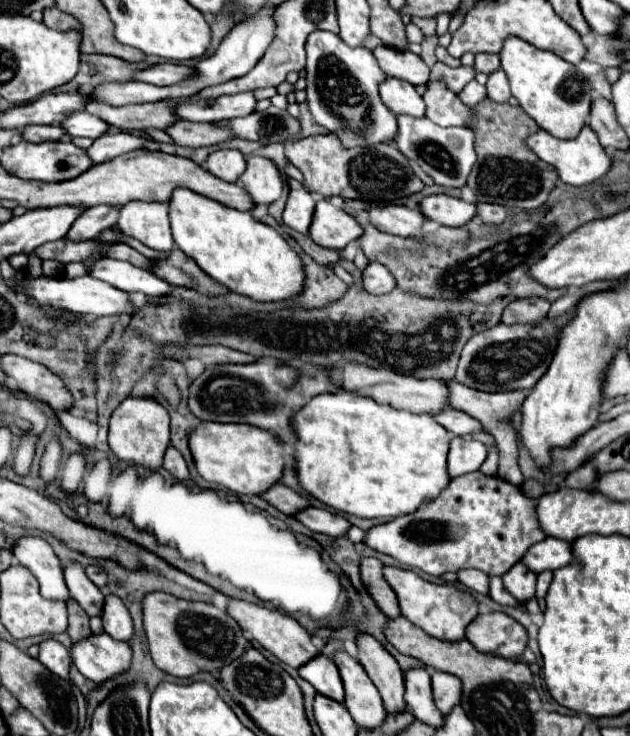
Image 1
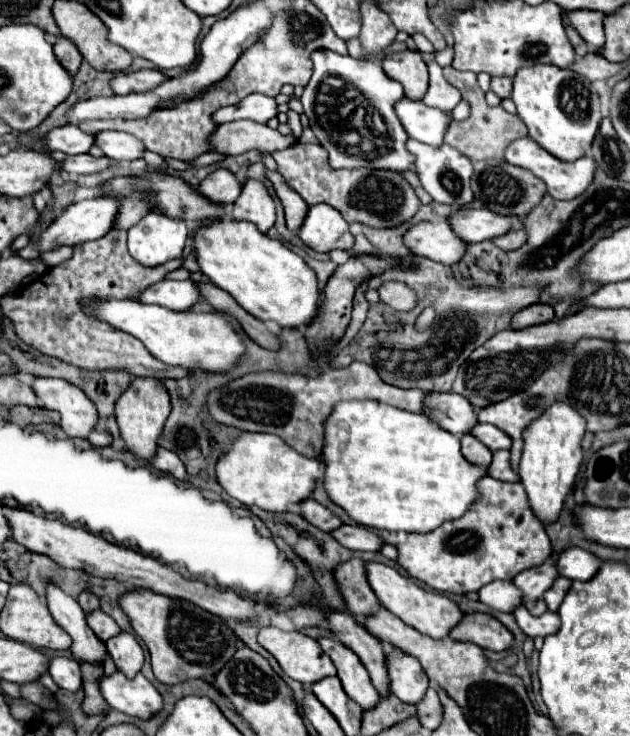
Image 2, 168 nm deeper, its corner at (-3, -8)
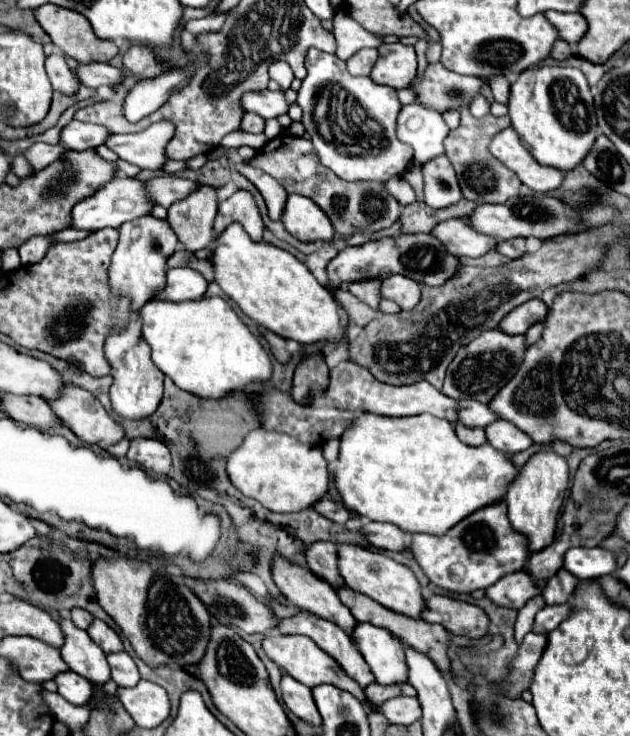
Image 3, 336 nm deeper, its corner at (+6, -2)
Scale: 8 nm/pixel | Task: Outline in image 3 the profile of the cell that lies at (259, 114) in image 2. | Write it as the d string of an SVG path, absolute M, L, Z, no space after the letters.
M262 90L262 92L250 92L244 94L242 100L242 108L246 112L256 112L262 118L278 118L282 114L288 114L288 108L292 104L286 100L284 92L270 92L270 90Z

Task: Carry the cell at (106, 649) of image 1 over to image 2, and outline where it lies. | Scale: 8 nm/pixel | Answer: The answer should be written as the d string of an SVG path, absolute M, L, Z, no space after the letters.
M115 670L111 676L99 678L99 690L111 708L121 710L121 712L131 714L131 716L137 716L137 718L149 718L155 712L159 712L163 706L161 694L153 688L153 684L141 672L135 678L127 678L121 670Z

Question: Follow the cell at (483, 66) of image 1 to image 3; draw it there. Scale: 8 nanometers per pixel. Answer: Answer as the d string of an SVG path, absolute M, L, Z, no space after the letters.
M494 76L494 78L490 78L490 82L492 82L490 88L492 88L494 100L500 102L500 104L506 104L508 96L510 96L510 84L508 84L508 80L504 76Z

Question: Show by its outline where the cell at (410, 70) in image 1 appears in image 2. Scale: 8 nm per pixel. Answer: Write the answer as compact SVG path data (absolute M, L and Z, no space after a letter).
M407 50L395 56L387 56L383 58L383 70L389 78L401 82L401 86L405 88L405 96L409 96L411 100L421 100L425 96L429 76L419 52Z

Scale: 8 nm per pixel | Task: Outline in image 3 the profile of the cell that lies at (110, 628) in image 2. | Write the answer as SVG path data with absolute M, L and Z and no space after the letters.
M94 620L92 626L88 628L88 634L90 634L90 638L104 650L104 654L122 652L122 650L124 650L120 636L118 636L108 624L104 624L102 620Z

